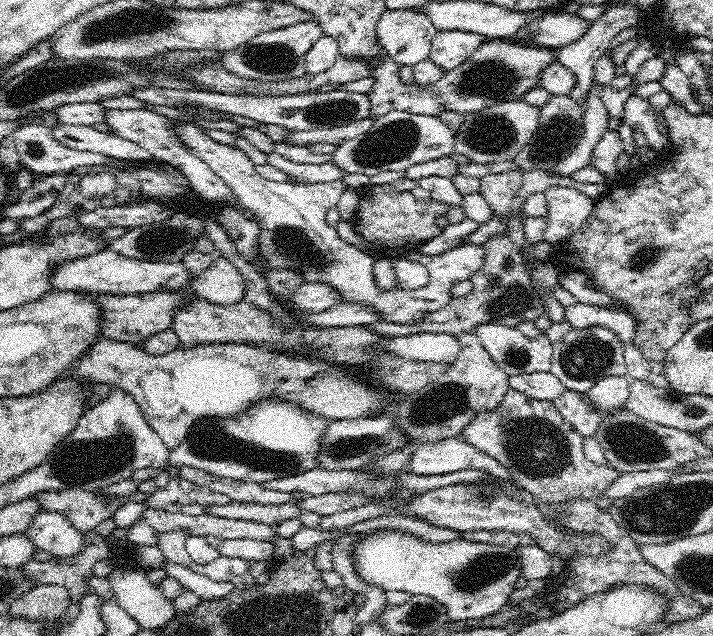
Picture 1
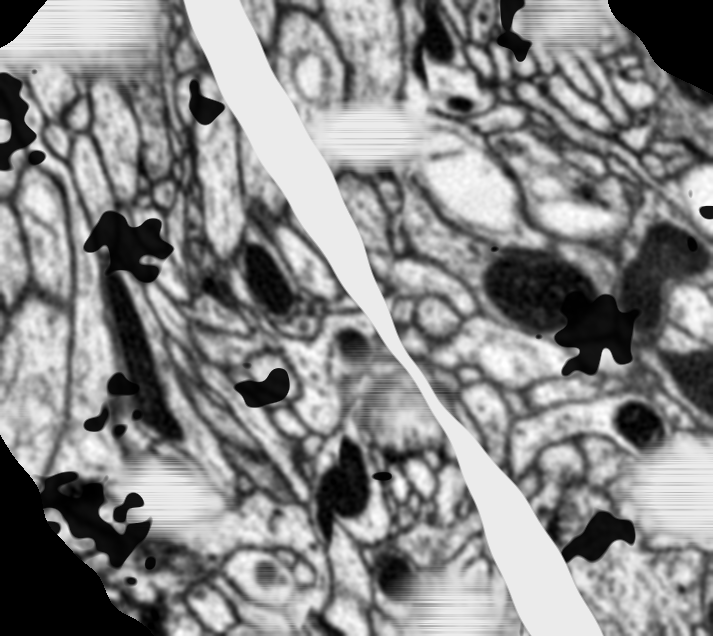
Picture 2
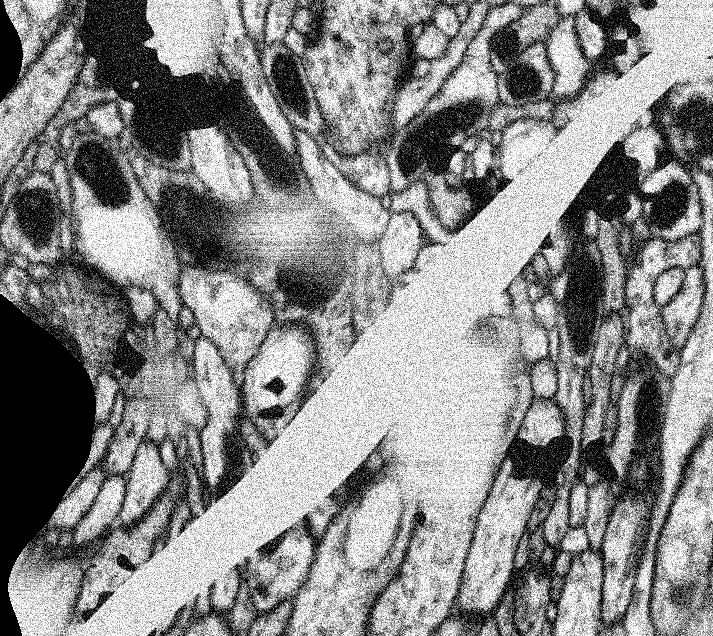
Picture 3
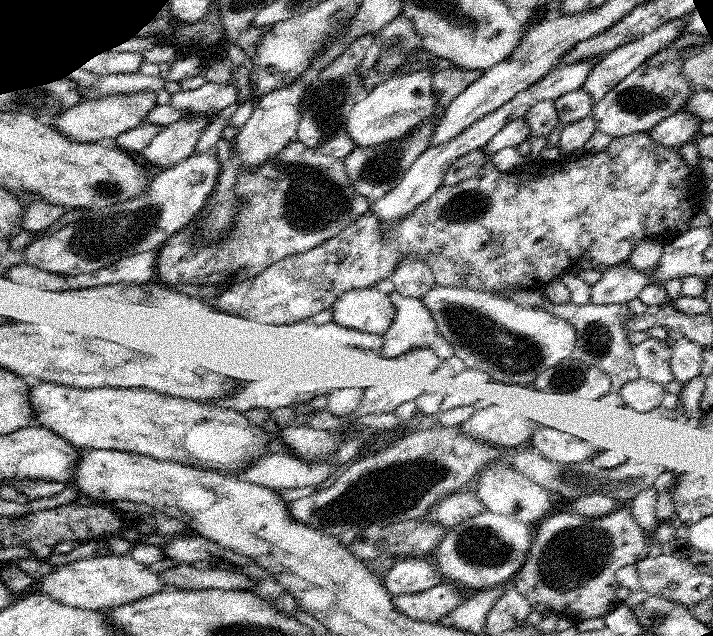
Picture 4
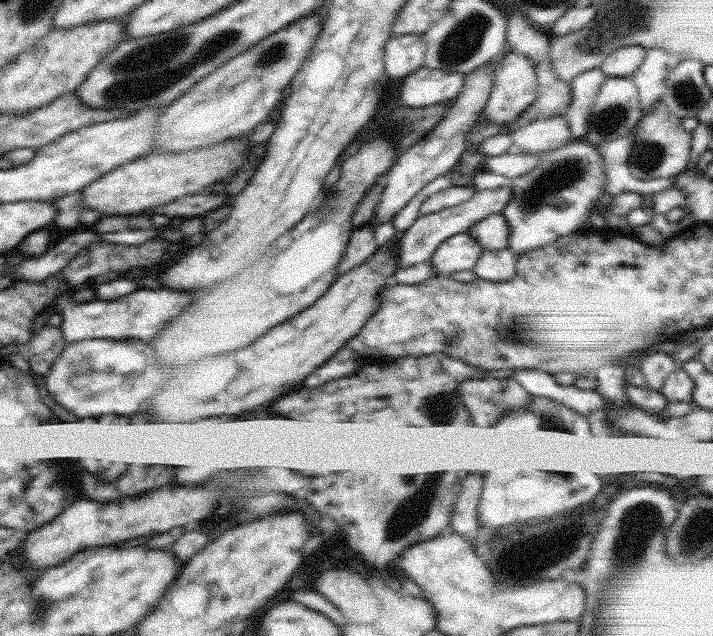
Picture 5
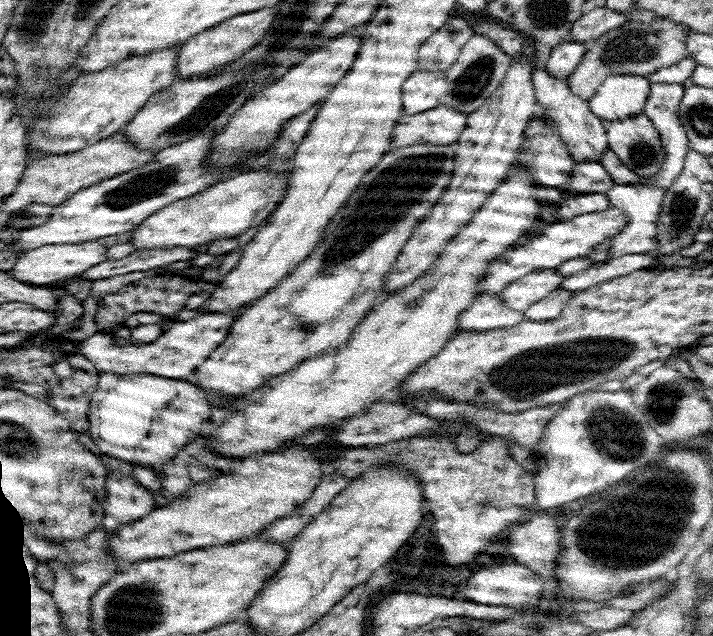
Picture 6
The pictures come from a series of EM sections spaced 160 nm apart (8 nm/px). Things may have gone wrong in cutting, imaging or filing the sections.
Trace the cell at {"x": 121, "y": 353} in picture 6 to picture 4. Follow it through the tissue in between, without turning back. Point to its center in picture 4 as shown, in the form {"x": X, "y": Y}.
{"x": 32, "y": 452}

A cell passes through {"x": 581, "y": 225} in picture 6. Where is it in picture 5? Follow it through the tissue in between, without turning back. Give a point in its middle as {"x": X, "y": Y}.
{"x": 414, "y": 246}

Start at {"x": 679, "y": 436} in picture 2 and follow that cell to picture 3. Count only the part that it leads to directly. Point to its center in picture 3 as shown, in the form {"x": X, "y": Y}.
{"x": 254, "y": 2}

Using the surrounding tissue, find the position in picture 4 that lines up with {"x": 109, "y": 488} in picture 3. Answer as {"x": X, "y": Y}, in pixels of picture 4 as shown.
{"x": 49, "y": 94}

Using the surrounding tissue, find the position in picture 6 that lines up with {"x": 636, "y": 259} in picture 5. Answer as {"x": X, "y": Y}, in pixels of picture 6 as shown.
{"x": 680, "y": 280}

